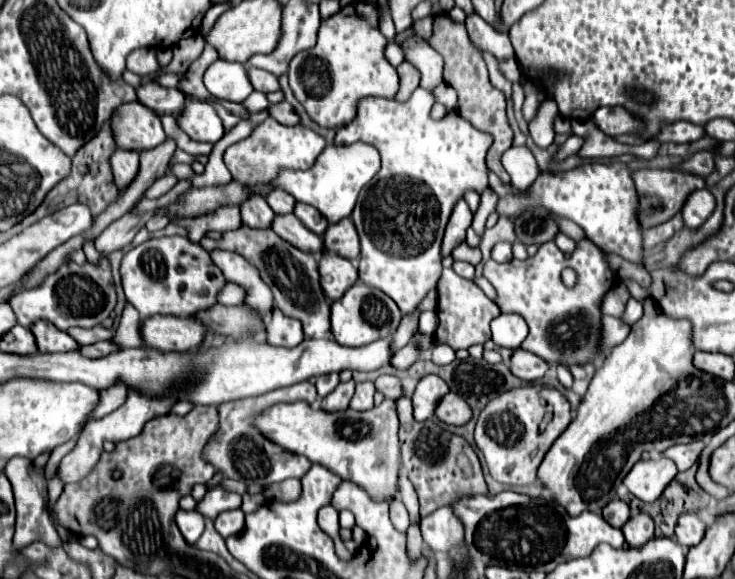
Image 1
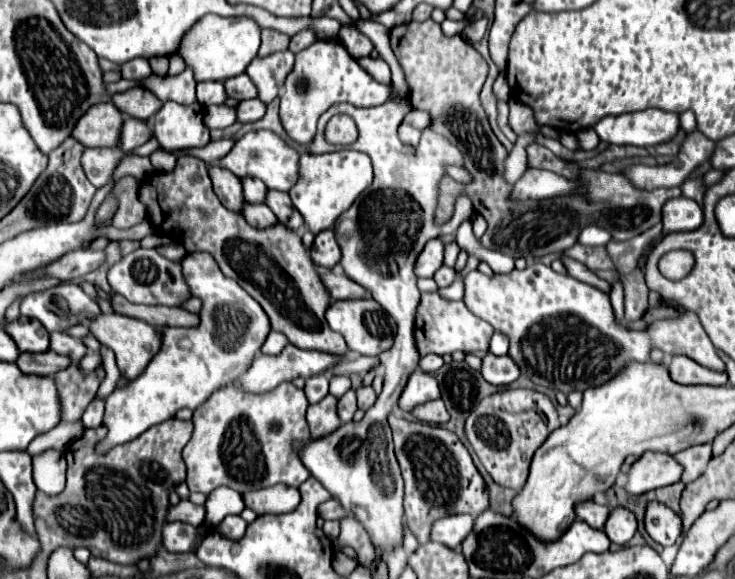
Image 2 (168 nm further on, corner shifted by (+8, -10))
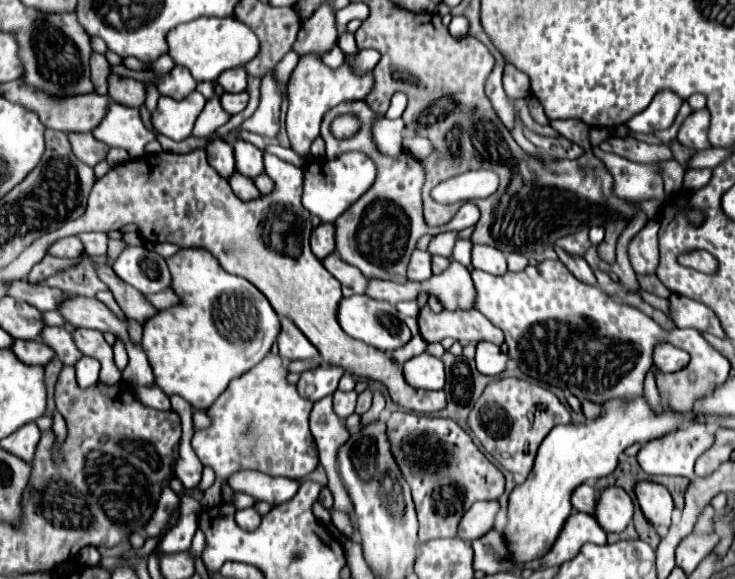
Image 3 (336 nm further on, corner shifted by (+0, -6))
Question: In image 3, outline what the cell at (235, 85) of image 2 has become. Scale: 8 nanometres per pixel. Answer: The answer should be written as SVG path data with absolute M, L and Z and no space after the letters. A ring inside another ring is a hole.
M244 67L236 69L236 71L224 71L224 75L218 79L218 83L224 87L224 91L228 93L240 93L246 91L246 83L248 83L248 73Z

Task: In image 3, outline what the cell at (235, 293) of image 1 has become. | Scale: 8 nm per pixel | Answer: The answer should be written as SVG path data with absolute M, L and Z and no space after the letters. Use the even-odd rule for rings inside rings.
M172 289L162 291L160 295L150 295L148 299L150 299L150 303L156 305L158 309L168 309L168 307L174 307L176 303L180 303L180 297L178 297Z

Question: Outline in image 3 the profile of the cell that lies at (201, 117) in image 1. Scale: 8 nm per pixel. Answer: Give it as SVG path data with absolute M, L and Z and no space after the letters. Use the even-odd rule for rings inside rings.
M194 91L192 95L188 95L188 99L182 99L182 101L160 97L158 107L152 113L152 123L158 129L158 133L174 141L184 141L192 135L194 123L202 113L204 105L206 105L206 99L198 91Z

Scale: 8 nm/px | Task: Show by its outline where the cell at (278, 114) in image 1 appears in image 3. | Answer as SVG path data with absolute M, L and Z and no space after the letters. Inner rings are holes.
M224 93L220 97L220 101L222 101L222 107L230 115L236 115L236 113L240 113L240 111L246 109L246 105L248 105L248 93Z

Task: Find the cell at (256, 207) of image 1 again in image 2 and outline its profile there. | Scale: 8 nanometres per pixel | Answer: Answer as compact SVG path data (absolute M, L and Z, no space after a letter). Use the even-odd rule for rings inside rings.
M210 165L208 167L212 185L214 185L214 193L220 199L220 203L232 211L242 211L244 205L244 195L242 195L242 183L236 175L232 175L232 171L220 167L220 165Z

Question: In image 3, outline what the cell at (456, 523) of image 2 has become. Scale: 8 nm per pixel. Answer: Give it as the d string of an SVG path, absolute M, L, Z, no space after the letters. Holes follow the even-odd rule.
M480 501L470 507L470 511L464 513L460 525L458 525L458 537L464 541L478 539L480 535L486 535L494 527L494 517L498 513L498 501Z

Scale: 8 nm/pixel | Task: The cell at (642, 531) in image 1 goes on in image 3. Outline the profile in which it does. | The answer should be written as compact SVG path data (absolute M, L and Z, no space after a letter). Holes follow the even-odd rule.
M608 487L600 491L600 507L594 517L606 533L622 533L634 517L634 503L624 489Z

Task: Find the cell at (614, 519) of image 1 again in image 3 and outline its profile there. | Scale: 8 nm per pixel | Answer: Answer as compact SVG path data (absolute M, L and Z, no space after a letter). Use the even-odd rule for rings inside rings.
M584 483L584 487L576 489L576 495L572 495L572 507L576 511L594 515L596 513L596 503L598 503L598 491L590 485Z

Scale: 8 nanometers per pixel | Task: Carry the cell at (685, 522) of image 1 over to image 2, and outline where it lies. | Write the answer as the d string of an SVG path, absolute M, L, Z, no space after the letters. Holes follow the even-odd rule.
M650 501L646 505L646 515L644 515L644 525L646 533L660 545L676 545L682 539L682 523L680 517L670 509L664 507L664 503Z

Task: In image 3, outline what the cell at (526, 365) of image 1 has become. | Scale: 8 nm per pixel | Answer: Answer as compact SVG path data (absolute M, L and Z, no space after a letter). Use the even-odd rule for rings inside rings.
M478 343L476 347L476 367L480 369L482 375L500 375L502 371L506 371L506 365L510 361L510 355L502 353L498 345L494 343Z

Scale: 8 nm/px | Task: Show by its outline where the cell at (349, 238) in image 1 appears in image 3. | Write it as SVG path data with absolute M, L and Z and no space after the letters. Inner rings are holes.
M320 223L312 231L310 245L312 245L312 253L318 259L326 259L330 253L334 253L334 249L336 249L336 227L334 227L334 223Z

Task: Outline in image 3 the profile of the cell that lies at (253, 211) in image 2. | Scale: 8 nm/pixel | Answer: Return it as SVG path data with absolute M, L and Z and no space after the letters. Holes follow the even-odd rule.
M240 173L232 175L232 181L228 181L228 183L230 183L232 191L234 191L242 201L252 201L252 199L260 199L260 197L262 197L260 191L258 191L258 187L254 185L254 181L252 181L252 179L244 179Z

